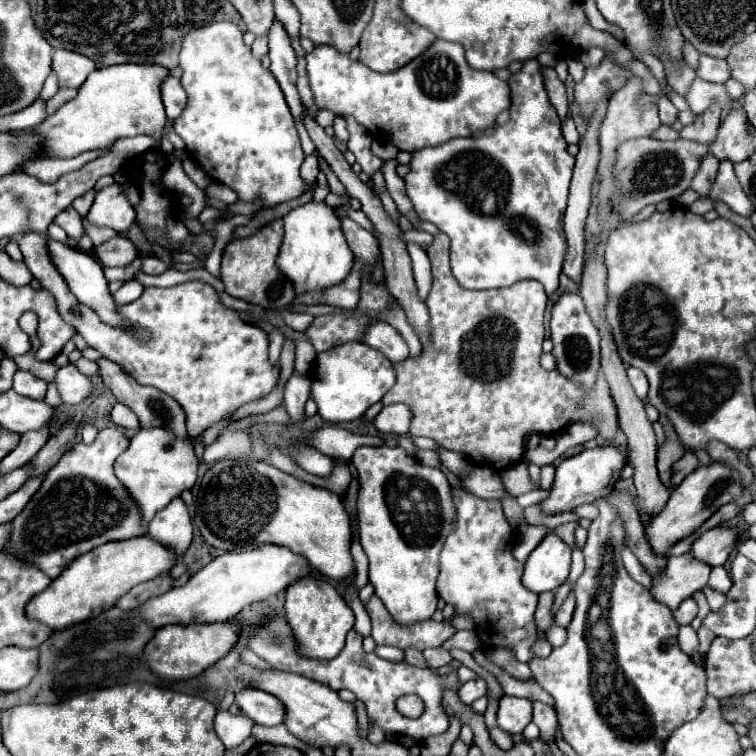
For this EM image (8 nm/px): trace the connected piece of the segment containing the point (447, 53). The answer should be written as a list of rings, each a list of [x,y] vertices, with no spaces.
[[[439,38],[419,58],[411,60],[407,66],[389,74],[373,72],[359,60],[351,60],[347,52],[339,52],[337,48],[331,48],[327,44],[315,46],[313,52],[305,56],[305,60],[307,60],[307,74],[309,74],[311,90],[315,94],[315,102],[319,108],[331,110],[333,114],[343,116],[343,118],[353,116],[371,134],[379,132],[379,134],[373,134],[377,140],[383,138],[405,152],[415,152],[427,146],[439,146],[439,144],[445,144],[447,140],[473,136],[473,132],[483,132],[487,128],[493,128],[495,118],[503,110],[509,110],[511,106],[507,82],[499,80],[491,72],[473,70],[467,64],[463,48],[459,48],[459,44],[439,40]]]

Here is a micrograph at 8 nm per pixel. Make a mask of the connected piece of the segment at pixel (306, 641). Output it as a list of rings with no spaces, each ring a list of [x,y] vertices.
[[[305,576],[285,590],[287,622],[299,642],[299,652],[309,658],[333,658],[345,646],[345,634],[353,628],[355,616],[341,594],[323,578]]]

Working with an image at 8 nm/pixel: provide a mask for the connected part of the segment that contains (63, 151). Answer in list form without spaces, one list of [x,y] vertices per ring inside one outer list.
[[[117,64],[91,72],[77,90],[77,96],[35,128],[35,136],[43,136],[47,158],[73,158],[87,150],[105,150],[125,136],[149,134],[161,138],[167,116],[159,94],[159,82],[167,74],[167,68],[147,64]]]

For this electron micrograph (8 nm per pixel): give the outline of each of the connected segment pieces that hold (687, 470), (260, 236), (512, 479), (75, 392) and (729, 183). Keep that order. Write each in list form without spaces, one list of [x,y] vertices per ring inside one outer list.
[[[687,452],[679,462],[675,462],[673,476],[671,476],[671,488],[679,486],[681,480],[683,480],[687,474],[691,474],[697,466],[699,466],[699,460],[697,460],[697,456],[695,456],[693,452]]]
[[[275,220],[267,224],[263,230],[255,232],[249,238],[231,240],[225,246],[223,260],[221,260],[221,280],[225,284],[225,292],[233,298],[247,300],[263,308],[289,306],[295,300],[295,290],[275,266],[275,258],[279,254],[281,242],[283,242],[283,220]]]
[[[517,462],[509,468],[505,468],[501,472],[501,480],[503,480],[505,488],[511,492],[511,496],[519,496],[519,494],[533,490],[529,474],[527,474],[527,466],[523,462]]]
[[[67,364],[55,376],[57,388],[65,404],[81,404],[93,394],[93,382],[89,376],[81,374],[75,364]]]
[[[729,160],[721,162],[721,166],[719,166],[719,174],[711,188],[711,198],[725,202],[731,210],[735,210],[743,218],[749,218],[755,212],[751,200],[747,200],[747,194],[741,188],[741,184],[733,172],[733,164]]]

